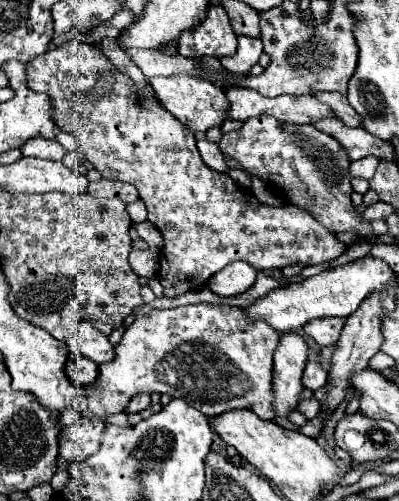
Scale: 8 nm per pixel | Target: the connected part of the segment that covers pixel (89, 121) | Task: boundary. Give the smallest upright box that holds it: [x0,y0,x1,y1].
[27,42,347,298]

